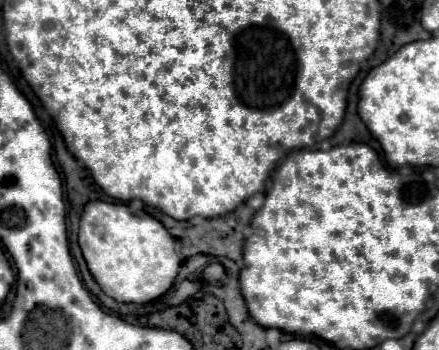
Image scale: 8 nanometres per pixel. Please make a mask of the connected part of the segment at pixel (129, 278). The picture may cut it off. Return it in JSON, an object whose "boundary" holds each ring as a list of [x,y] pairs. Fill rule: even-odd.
{"boundary":[[[88,202],[80,220],[78,242],[94,280],[116,302],[148,304],[164,296],[172,288],[182,264],[170,232],[156,218],[136,214],[126,204]]]}

